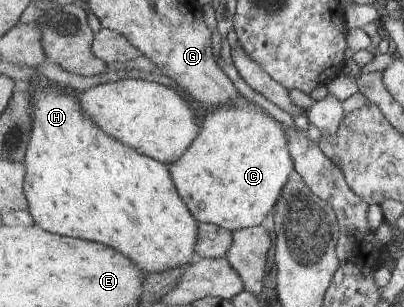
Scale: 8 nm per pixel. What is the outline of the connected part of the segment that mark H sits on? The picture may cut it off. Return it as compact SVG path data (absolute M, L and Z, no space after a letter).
M49 87L36 91L34 129L26 158L25 194L29 212L37 225L55 234L79 237L115 246L127 254L143 272L167 272L190 266L198 260L199 222L179 194L170 167L105 134L79 104L77 92L61 94L63 88Z

